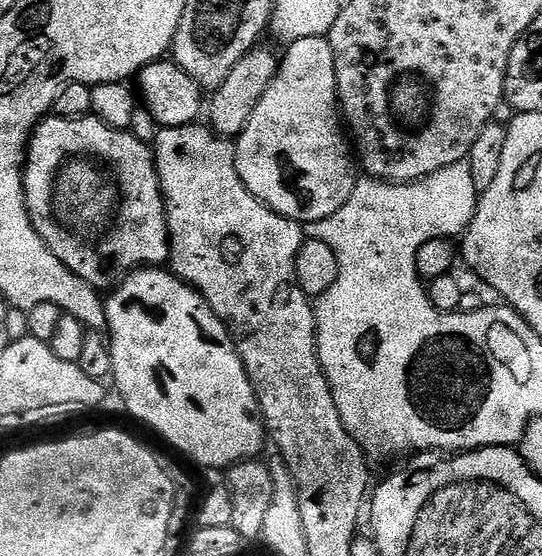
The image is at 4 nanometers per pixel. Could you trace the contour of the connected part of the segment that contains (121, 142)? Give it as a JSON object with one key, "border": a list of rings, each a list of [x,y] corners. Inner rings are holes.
{"border":[[[49,116],[28,139],[23,172],[26,208],[38,236],[86,284],[108,292],[133,270],[160,268],[169,261],[168,225],[154,150],[131,132],[110,128],[95,116]]]}

